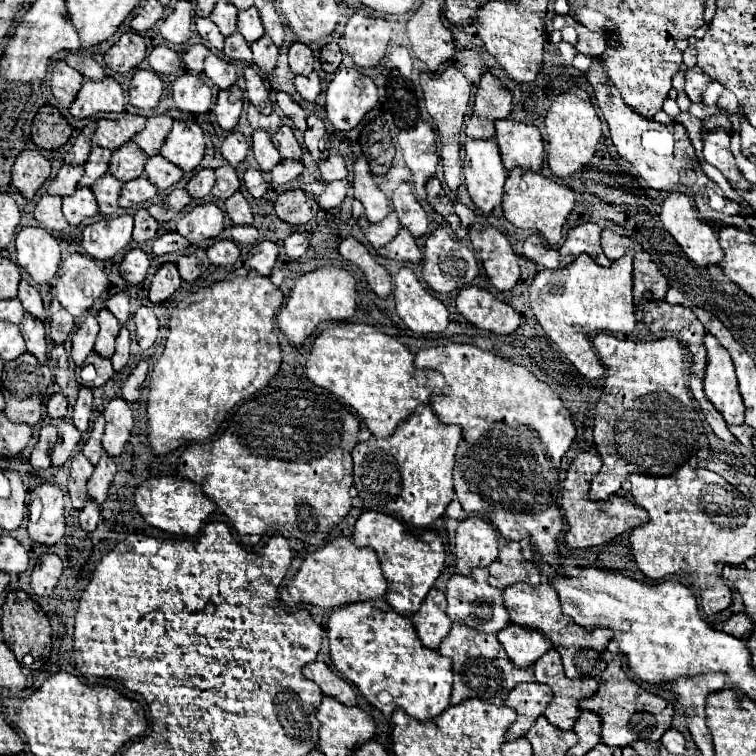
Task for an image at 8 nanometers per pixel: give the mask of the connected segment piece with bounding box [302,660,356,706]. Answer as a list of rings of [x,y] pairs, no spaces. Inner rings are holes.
[[[314,660],[302,668],[304,676],[320,686],[326,696],[336,698],[344,706],[356,706],[356,690],[344,678],[340,678],[326,662]]]

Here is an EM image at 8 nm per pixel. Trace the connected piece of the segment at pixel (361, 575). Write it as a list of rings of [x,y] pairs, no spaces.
[[[338,536],[326,546],[310,552],[296,576],[288,582],[288,588],[280,590],[280,598],[288,604],[314,604],[320,608],[336,608],[360,600],[378,600],[386,594],[386,582],[380,570],[380,562],[374,550],[358,548],[350,538]]]

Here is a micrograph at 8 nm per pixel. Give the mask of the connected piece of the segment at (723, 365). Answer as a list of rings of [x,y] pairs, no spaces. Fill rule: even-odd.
[[[704,336],[704,346],[708,350],[708,366],[704,372],[704,392],[708,400],[716,406],[716,410],[724,416],[726,424],[742,424],[744,422],[744,402],[738,392],[738,382],[734,374],[734,364],[720,346],[720,342],[712,336]]]

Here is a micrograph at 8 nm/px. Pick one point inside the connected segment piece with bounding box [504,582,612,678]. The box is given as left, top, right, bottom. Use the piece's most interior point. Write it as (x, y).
(537, 607)

